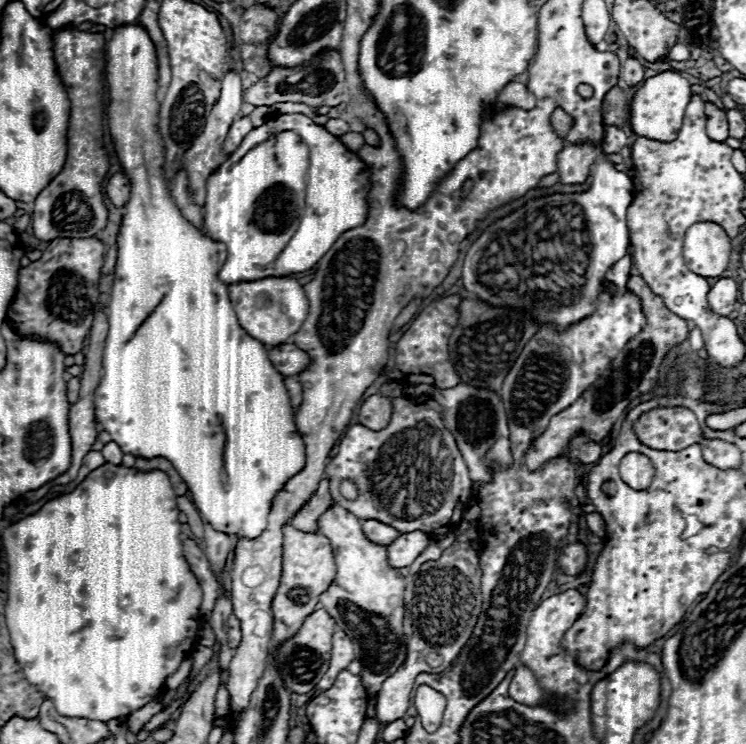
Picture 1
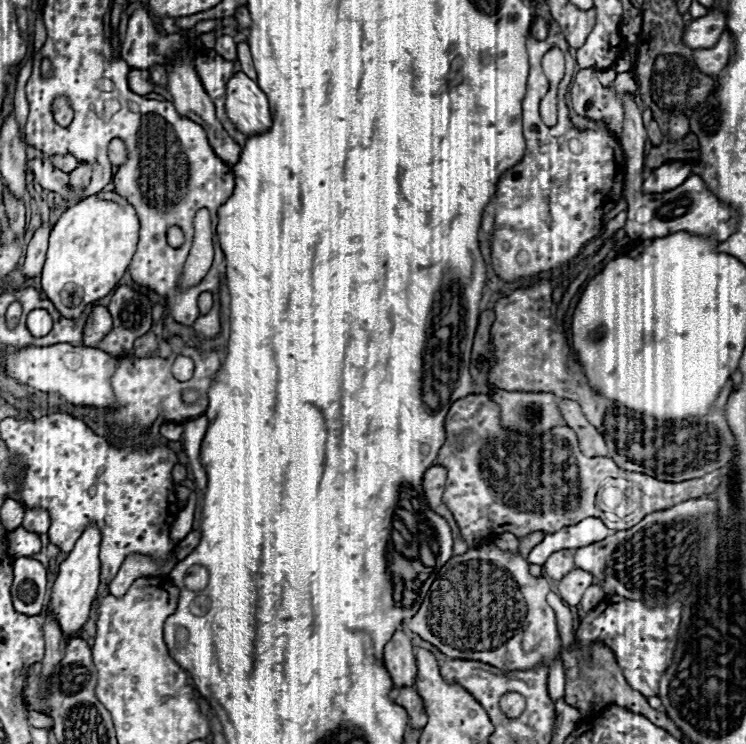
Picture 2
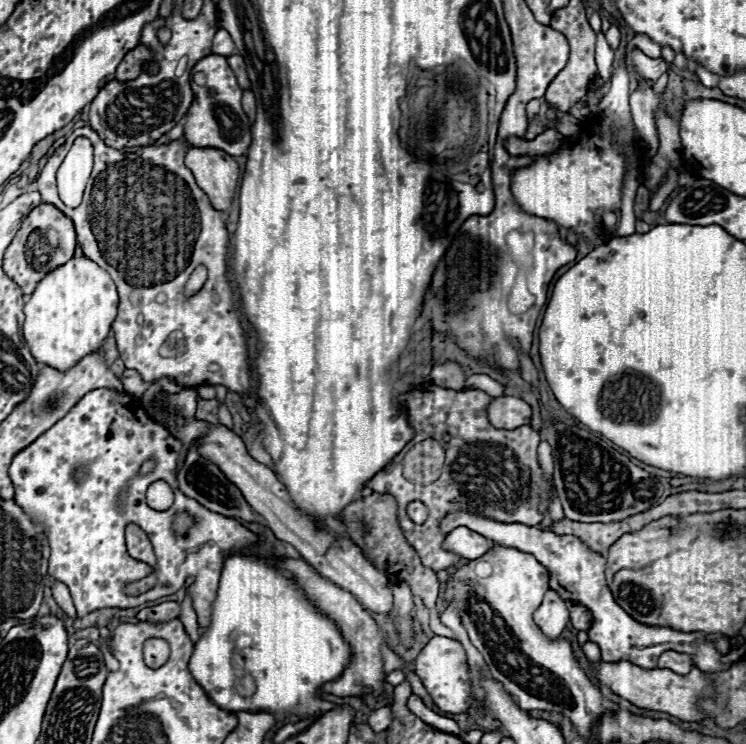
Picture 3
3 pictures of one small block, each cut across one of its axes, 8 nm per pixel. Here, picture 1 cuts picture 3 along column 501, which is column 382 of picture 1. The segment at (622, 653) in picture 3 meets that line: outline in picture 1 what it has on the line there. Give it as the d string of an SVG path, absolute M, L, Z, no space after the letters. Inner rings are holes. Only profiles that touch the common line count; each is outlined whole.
M364 520L364 522L362 522L362 530L364 530L364 534L366 534L372 542L382 544L382 546L390 544L394 538L400 536L400 532L398 532L396 528L388 526L388 524L384 524L384 522L378 522L378 520Z

